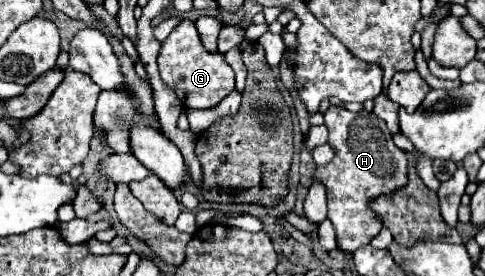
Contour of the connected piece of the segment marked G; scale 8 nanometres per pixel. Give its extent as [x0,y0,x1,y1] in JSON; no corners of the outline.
[157,21,235,109]

